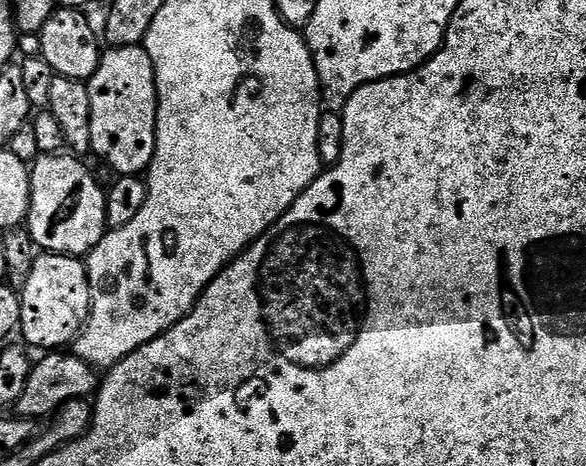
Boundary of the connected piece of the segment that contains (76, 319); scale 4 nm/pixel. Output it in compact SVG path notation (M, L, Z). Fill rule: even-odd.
M56 252L36 255L29 282L25 282L19 300L18 327L23 332L22 339L32 349L63 350L74 345L91 316L91 283L86 263L78 256L62 256Z

